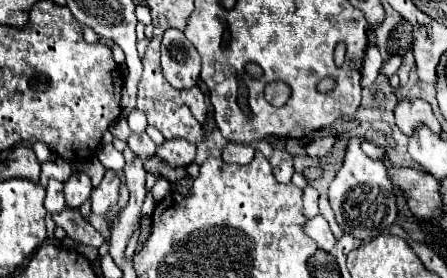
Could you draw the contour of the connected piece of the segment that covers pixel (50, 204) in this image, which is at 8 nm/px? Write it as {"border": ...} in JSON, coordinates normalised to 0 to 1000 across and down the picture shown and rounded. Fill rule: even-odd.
{"border":[[[110,647],[101,676],[101,748],[110,770],[128,770],[145,748],[145,712],[141,712],[141,655],[132,647]]]}

